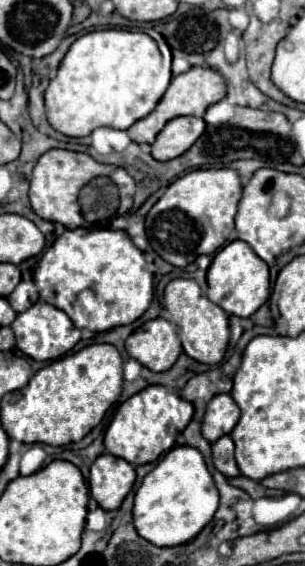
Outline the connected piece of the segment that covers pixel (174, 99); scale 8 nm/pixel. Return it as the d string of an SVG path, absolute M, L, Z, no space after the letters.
M193 66L191 70L187 70L187 72L179 74L179 76L173 76L173 80L171 80L167 92L163 94L163 98L159 100L159 104L155 106L155 110L153 110L149 116L137 120L137 122L127 130L127 132L129 132L129 138L131 138L133 142L139 142L139 144L141 144L141 142L153 144L153 140L157 138L157 134L161 132L161 128L163 128L169 120L173 120L173 118L177 118L177 116L203 116L205 110L207 110L211 104L219 102L221 98L225 98L225 80L223 80L223 76L217 74L217 72L211 70L211 68Z

